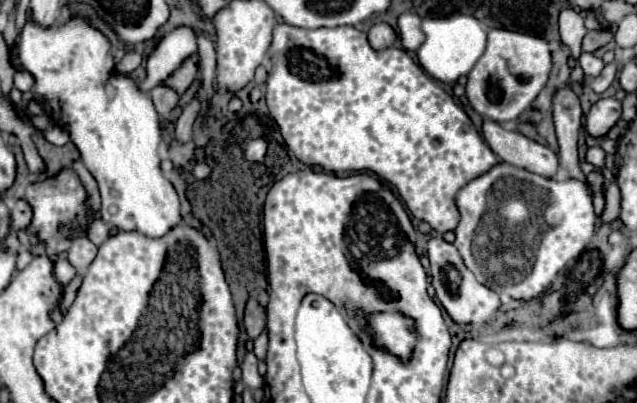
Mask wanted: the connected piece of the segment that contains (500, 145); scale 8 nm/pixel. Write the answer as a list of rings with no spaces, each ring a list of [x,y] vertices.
[[[492,120],[482,122],[482,136],[492,152],[508,164],[526,168],[542,176],[554,176],[558,168],[558,156],[544,144],[530,140],[518,132],[504,130]]]

